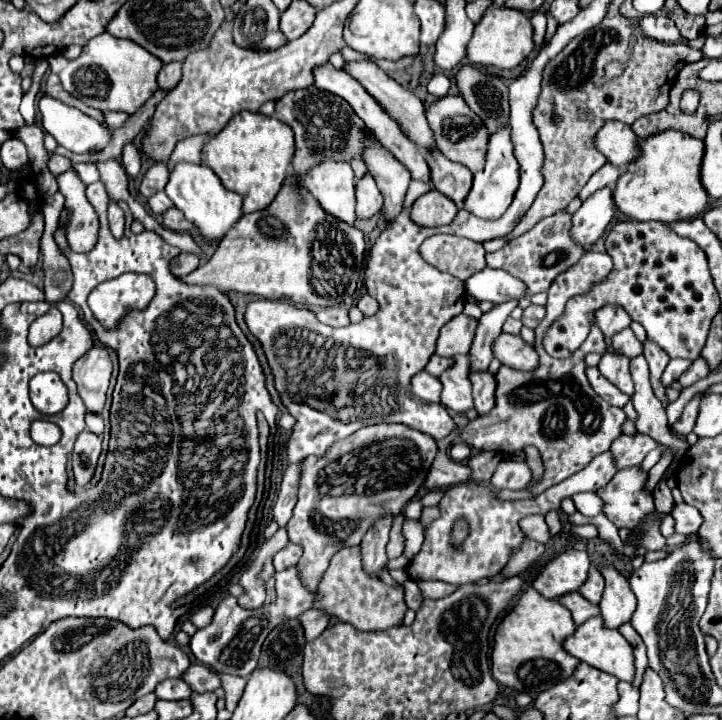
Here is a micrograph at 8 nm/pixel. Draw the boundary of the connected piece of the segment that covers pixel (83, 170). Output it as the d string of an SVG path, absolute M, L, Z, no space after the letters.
M75 164L73 166L75 168L75 172L79 174L79 180L85 184L85 186L89 186L91 182L97 182L99 180L99 172L97 172L97 166L95 164Z

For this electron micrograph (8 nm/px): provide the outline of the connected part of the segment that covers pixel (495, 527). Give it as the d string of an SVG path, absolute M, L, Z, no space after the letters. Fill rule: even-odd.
M603 452L603 454L595 456L593 462L587 468L583 468L581 472L569 476L567 480L559 482L557 486L551 486L545 492L541 492L537 498L529 498L529 500L499 500L491 488L475 484L475 482L451 486L445 490L445 494L439 502L441 518L435 520L427 528L423 548L409 562L407 574L411 576L411 580L417 580L417 582L419 580L441 580L441 582L447 582L453 586L463 586L463 584L471 584L471 582L489 578L489 576L497 574L507 564L511 552L527 540L525 532L519 528L521 518L525 518L529 514L547 514L549 510L561 506L563 498L571 498L577 492L595 492L595 490L603 488L615 476L615 472L617 472L617 468L615 468L615 460L613 460L611 452ZM459 518L463 518L467 522L469 534L459 546L453 546L451 532L453 532L455 520L459 520Z

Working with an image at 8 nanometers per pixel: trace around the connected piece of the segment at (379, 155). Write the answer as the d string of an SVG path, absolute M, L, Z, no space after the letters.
M371 144L371 148L367 148L363 160L365 160L371 176L375 178L379 190L385 196L383 216L385 216L385 222L389 224L403 210L403 200L405 200L411 176L407 172L407 168L379 144L375 144L375 146Z

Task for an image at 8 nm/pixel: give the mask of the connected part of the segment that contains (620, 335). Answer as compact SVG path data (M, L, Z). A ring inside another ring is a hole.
M625 328L623 332L617 332L611 340L613 340L613 348L623 352L629 358L635 358L643 352L643 344L637 340L637 336L633 334L631 328Z

